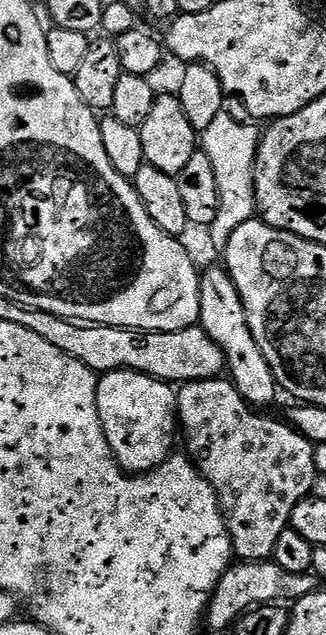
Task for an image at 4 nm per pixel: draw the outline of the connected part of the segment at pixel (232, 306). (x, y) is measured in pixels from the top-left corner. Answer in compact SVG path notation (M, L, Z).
M217 265L200 275L200 317L198 323L222 349L227 374L234 380L241 397L253 408L268 409L264 407L270 406L275 401L276 395L278 396L276 378L266 357L262 357L262 349L258 349L258 341L254 341L254 337L250 333L242 297L223 266Z

